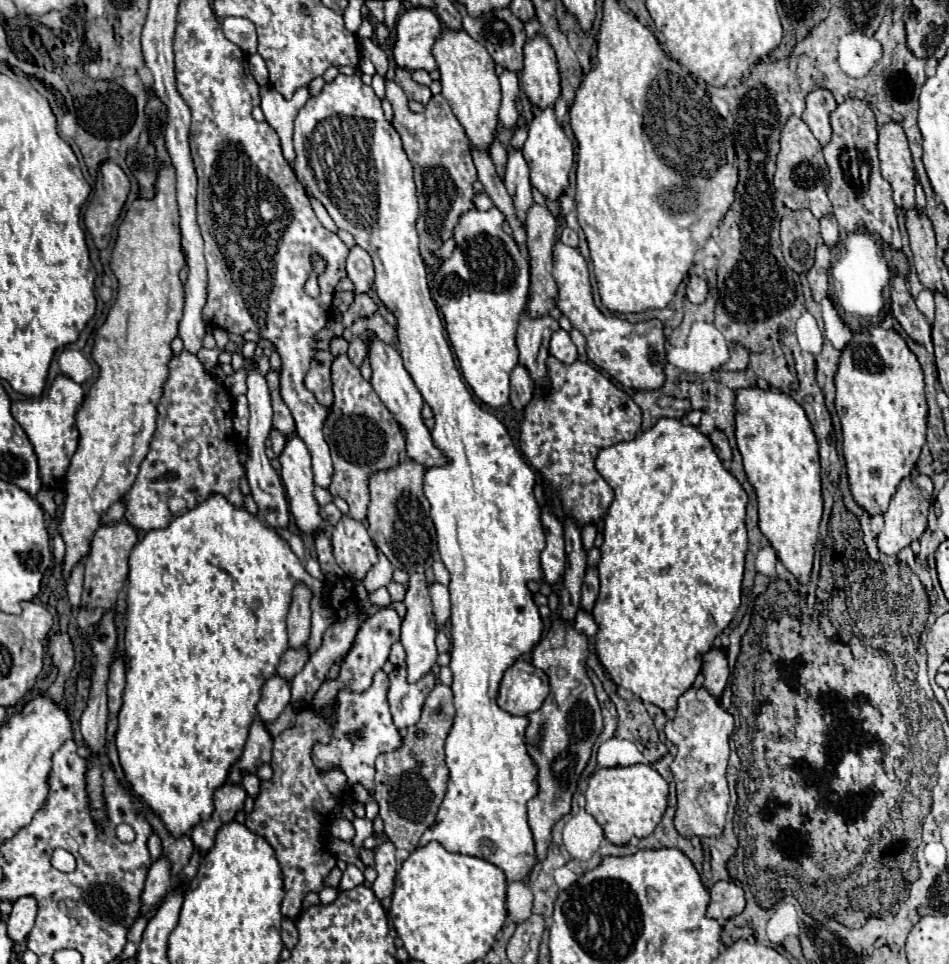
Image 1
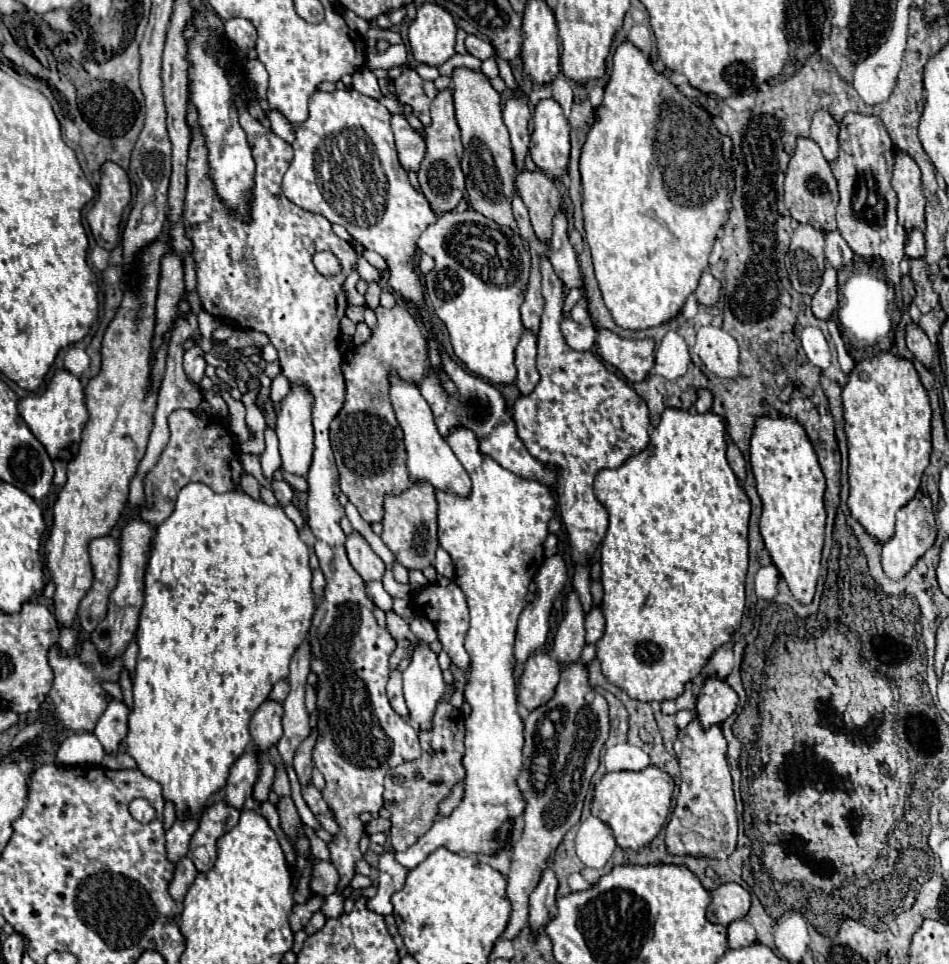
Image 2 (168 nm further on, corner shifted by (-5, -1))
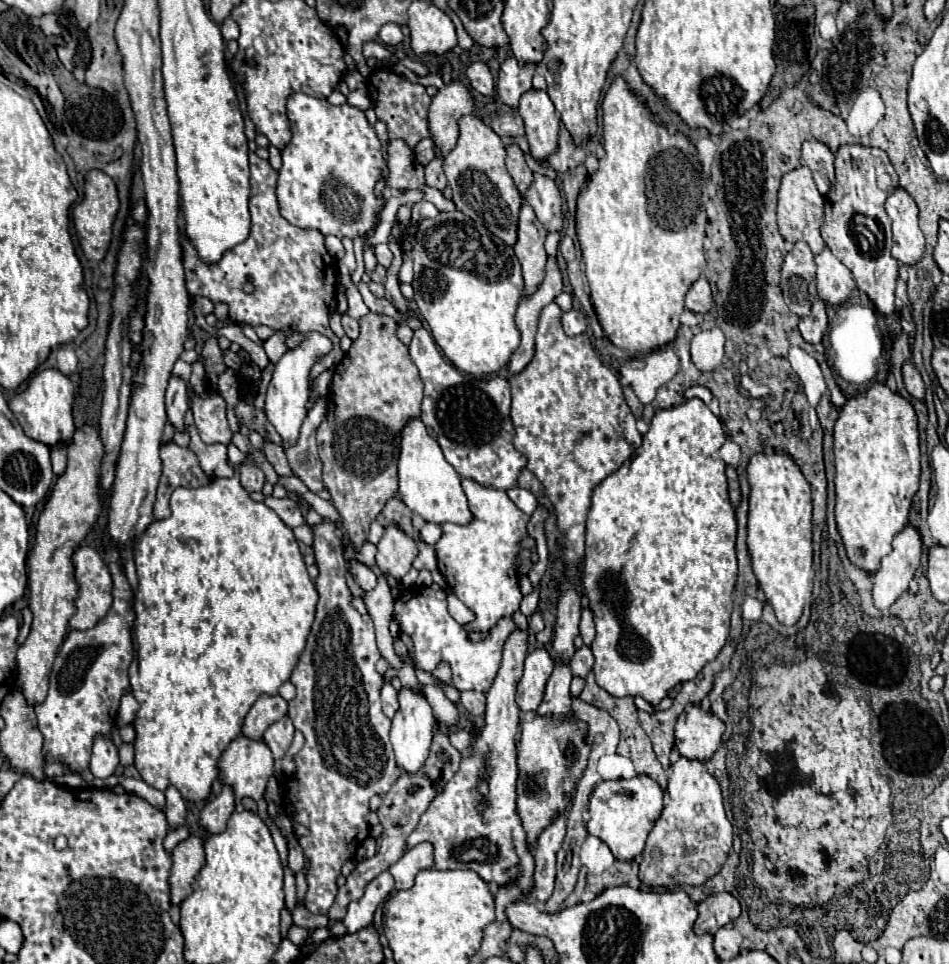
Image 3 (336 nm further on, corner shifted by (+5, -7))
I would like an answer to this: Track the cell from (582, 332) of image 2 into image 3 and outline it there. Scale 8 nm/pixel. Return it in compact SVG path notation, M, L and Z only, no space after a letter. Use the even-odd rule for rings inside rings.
M571 309L569 313L563 313L561 323L563 323L565 335L569 335L569 337L577 337L577 335L585 333L585 329L587 329L587 317L577 309Z

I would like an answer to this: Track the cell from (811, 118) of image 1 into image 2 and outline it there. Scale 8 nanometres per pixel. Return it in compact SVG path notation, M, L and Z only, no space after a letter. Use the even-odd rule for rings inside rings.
M817 111L811 121L811 139L821 147L825 159L831 163L837 159L837 135L839 125L827 111Z

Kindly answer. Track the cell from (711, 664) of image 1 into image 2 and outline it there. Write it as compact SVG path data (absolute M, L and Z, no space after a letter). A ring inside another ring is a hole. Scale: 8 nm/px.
M711 677L703 683L697 697L697 719L703 729L721 725L737 709L737 693L721 679Z

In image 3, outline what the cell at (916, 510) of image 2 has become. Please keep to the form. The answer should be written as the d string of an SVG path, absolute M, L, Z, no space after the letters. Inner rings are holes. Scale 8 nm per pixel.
M907 523L893 539L893 551L881 559L879 571L873 575L873 601L879 609L887 609L903 591L919 567L921 533L915 525Z

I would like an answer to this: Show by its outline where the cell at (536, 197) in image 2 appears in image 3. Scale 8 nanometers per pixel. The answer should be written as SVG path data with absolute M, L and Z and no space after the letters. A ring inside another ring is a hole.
M517 145L507 147L507 171L513 177L517 191L521 193L521 197L527 203L527 187L531 187L531 175L533 171L527 167L525 159L523 159L523 151Z

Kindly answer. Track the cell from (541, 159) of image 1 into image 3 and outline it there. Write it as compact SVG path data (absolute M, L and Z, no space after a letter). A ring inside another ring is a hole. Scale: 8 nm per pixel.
M527 91L519 101L519 115L525 121L529 151L535 161L545 161L557 151L559 119L545 91Z

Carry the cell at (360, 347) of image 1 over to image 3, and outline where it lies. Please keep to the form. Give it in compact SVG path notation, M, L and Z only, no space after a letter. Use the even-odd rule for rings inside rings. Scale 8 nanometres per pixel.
M343 315L343 319L341 319L341 323L343 323L343 329L345 329L345 333L347 333L347 337L355 341L355 339L359 337L359 323L357 323L355 319L351 319L349 315Z

